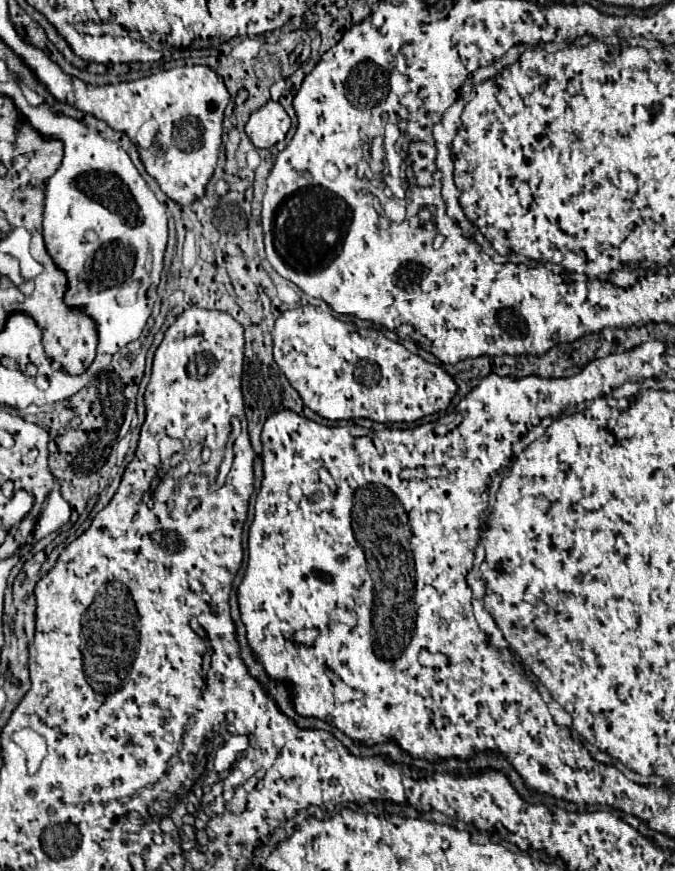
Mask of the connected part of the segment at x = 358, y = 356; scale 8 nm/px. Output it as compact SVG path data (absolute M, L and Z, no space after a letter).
M313 305L285 311L275 321L271 335L275 363L285 373L291 387L301 395L303 403L311 411L329 421L371 419L379 423L413 423L425 415L447 409L453 395L457 393L457 383L443 367L427 363L419 355L409 353L401 343L389 341L385 335L377 335L377 339L361 337L353 323L339 321L329 311L321 311Z

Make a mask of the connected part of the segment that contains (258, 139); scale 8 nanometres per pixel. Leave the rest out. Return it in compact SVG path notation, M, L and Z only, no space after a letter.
M269 101L267 105L251 113L245 125L245 133L255 147L269 149L285 139L289 127L291 127L291 119L285 113L285 109L277 101Z

